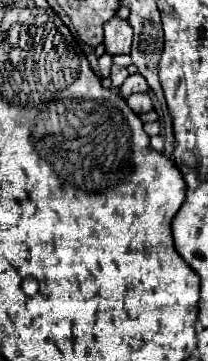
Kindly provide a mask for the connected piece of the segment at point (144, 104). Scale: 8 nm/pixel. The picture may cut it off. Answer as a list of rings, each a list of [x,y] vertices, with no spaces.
[[[133,93],[129,99],[127,99],[127,105],[135,111],[135,113],[147,113],[153,109],[153,103],[151,103],[151,97],[147,93]]]

